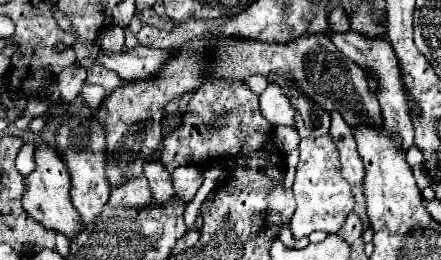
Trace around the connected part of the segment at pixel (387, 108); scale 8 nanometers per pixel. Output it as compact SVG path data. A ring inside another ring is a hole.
M355 31L331 33L331 39L345 57L355 61L359 67L363 67L363 71L369 71L369 75L373 79L377 79L377 99L379 99L381 113L383 113L383 127L385 127L385 131L391 131L393 137L399 137L401 151L405 153L413 145L413 125L411 125L411 117L409 117L407 95L403 91L401 77L399 77L397 57L395 57L391 43L385 39L365 39L361 33L355 33Z

